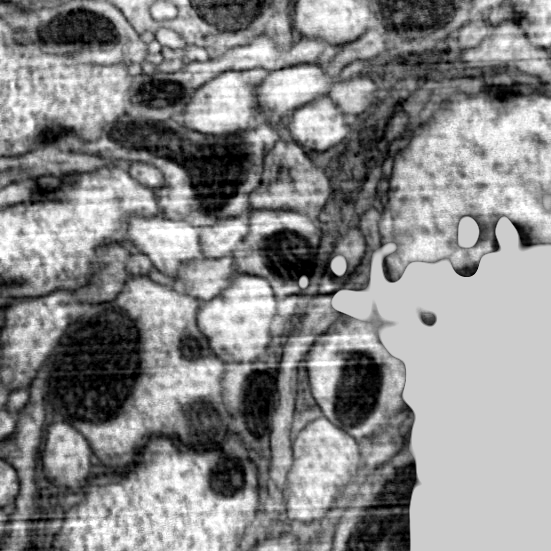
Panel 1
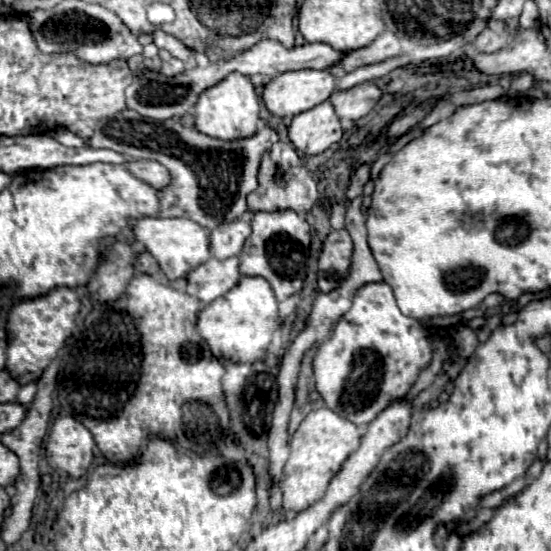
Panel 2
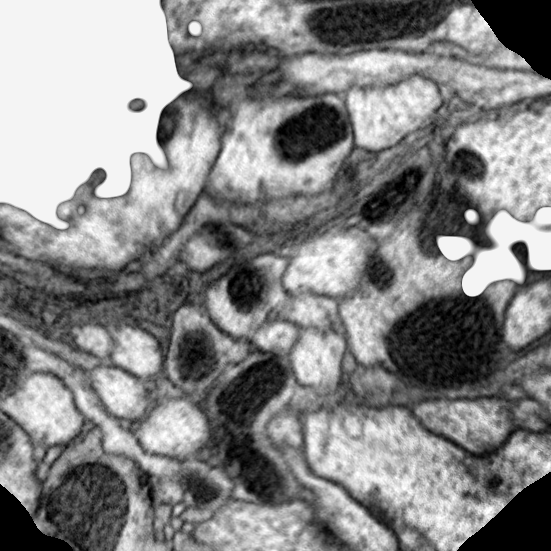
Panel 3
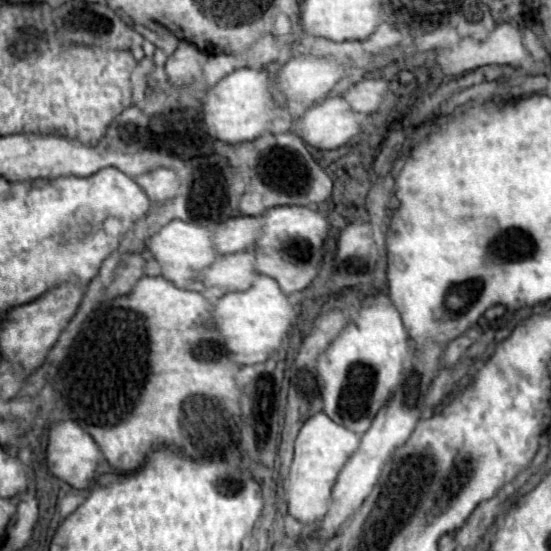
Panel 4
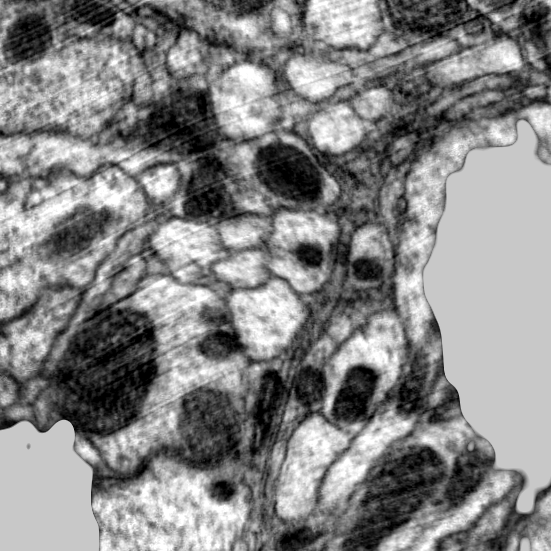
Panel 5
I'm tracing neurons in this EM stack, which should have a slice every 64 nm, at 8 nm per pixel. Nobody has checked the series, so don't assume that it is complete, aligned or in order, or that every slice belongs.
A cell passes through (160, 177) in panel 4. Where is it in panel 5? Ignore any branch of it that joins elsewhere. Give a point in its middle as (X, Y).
(162, 184)

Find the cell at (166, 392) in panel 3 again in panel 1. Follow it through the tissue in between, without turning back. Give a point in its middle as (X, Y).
(207, 179)

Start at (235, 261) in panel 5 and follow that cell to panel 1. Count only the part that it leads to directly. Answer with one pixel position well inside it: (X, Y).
(202, 279)

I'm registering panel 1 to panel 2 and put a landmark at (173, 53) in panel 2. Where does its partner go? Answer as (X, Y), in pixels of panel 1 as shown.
(175, 49)

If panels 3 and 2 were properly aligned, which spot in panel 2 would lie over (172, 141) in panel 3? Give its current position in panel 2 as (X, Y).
(437, 285)

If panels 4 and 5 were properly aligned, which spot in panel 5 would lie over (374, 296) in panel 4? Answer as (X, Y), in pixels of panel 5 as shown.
(380, 302)

